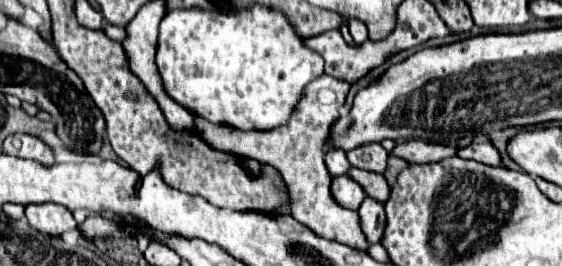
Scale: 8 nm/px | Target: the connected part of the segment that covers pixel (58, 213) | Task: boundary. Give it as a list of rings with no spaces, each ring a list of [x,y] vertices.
[[[45,203],[45,205],[27,205],[25,217],[29,225],[47,235],[61,235],[65,231],[73,231],[77,227],[75,217],[67,207]]]

